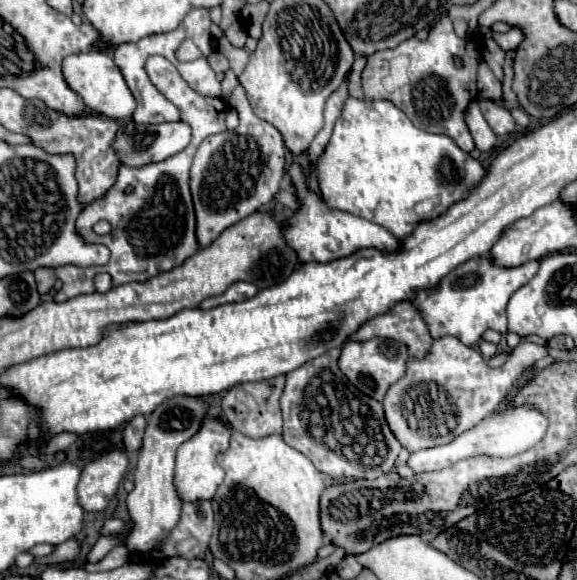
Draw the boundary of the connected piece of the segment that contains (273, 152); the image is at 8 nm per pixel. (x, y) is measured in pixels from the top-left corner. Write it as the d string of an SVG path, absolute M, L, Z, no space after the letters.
M238 83L228 103L238 111L240 125L234 131L206 137L190 169L190 191L196 209L196 239L200 247L212 245L230 225L242 221L274 199L286 173L286 147L280 131L254 115L244 87Z

